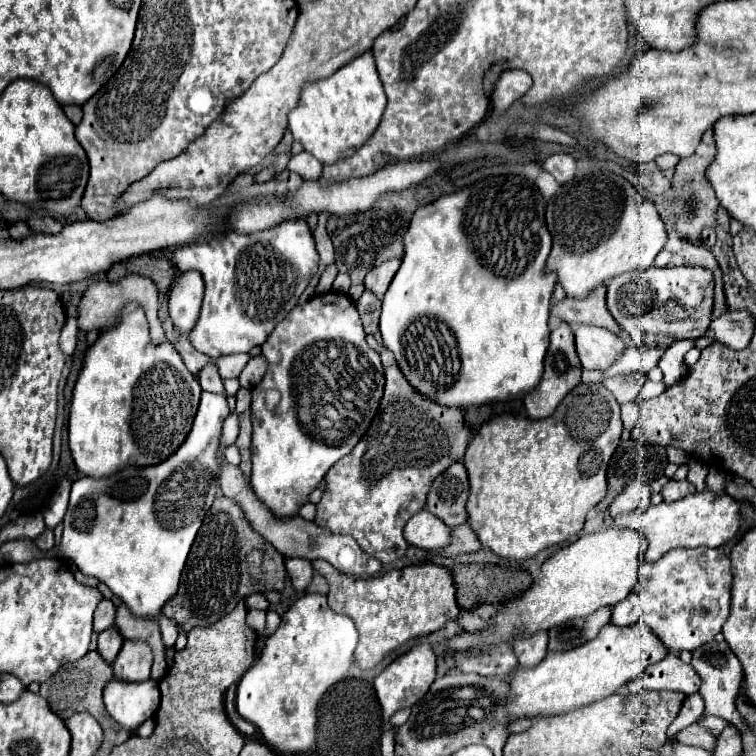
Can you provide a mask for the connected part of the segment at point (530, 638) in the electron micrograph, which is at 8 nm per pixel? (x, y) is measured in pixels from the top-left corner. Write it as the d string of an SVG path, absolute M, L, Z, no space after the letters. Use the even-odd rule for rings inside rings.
M547 631L515 637L513 651L517 653L519 665L537 665L547 653Z

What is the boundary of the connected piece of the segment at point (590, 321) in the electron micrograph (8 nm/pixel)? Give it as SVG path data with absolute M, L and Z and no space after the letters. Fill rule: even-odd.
M605 287L595 289L585 301L573 301L565 297L563 301L551 305L551 315L559 317L565 323L575 323L575 325L597 325L603 327L615 335L621 333L621 327L617 321L611 317L607 305L605 305Z

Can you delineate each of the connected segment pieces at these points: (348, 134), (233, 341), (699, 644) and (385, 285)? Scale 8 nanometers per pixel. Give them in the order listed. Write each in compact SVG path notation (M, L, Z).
M365 51L351 63L343 65L331 77L317 83L307 83L299 105L289 113L289 131L307 153L323 165L333 165L359 151L377 131L387 97L379 81L371 51Z
M285 221L285 225L277 225L261 233L237 235L233 231L227 231L209 241L183 245L175 249L173 261L181 273L199 271L205 281L205 299L201 307L201 317L193 333L187 335L187 339L197 351L205 353L207 357L215 361L231 353L249 353L253 347L265 343L265 339L271 335L275 325L283 321L289 315L289 311L297 305L309 279L317 271L319 255L315 251L315 241L313 241L313 235L307 223L305 221Z
M693 547L675 549L653 563L641 563L637 595L643 603L641 621L661 639L669 653L697 651L721 633L731 605L733 571L723 549Z
M389 259L389 261L377 265L375 269L371 269L365 277L365 289L375 293L377 297L383 297L391 285L399 265L401 265L401 259Z

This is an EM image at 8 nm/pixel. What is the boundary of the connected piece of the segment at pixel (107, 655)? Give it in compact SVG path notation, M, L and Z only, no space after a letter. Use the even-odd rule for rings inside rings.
M109 627L107 631L103 631L103 633L99 635L99 639L97 639L97 653L99 653L107 663L111 663L111 661L117 657L117 653L121 651L121 647L123 647L121 635L119 635L113 627Z

